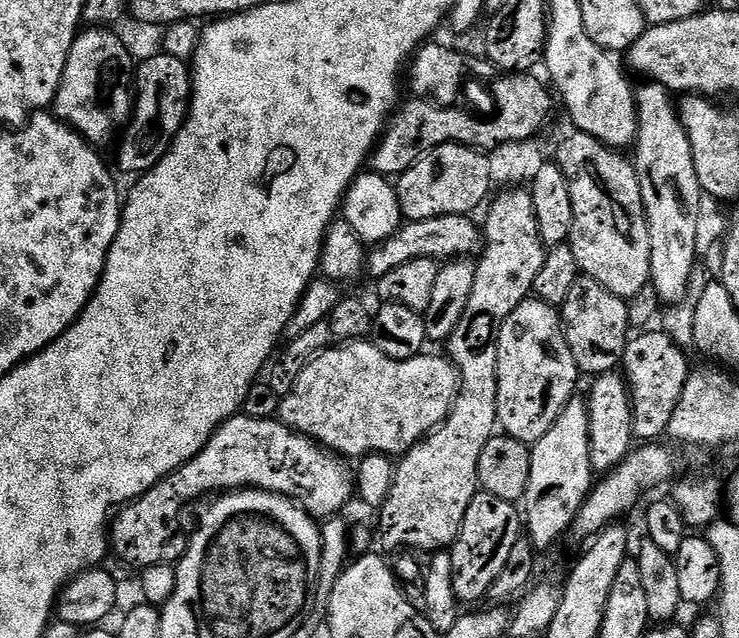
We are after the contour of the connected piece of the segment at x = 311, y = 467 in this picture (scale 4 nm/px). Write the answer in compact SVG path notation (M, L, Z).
M231 416L195 458L115 513L110 524L111 551L114 556L116 552L118 559L133 564L136 570L159 564L175 565L188 549L189 537L175 532L172 523L191 500L207 492L220 494L225 490L259 488L262 492L276 492L295 500L313 518L341 515L343 508L354 500L354 472L344 464L347 463L336 453L287 428L279 419Z

